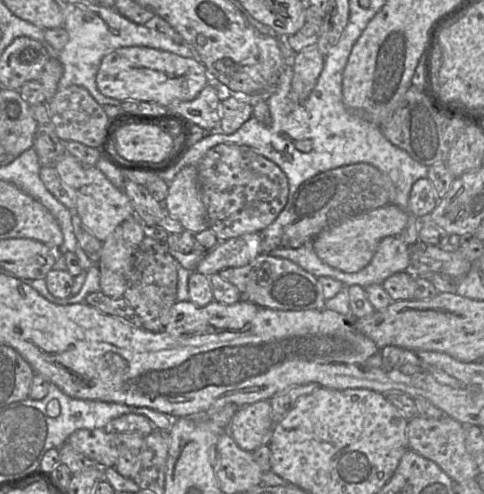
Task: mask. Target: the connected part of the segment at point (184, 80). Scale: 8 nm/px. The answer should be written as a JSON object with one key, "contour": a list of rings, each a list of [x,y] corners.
{"contour":[[[141,46],[118,48],[111,51],[101,60],[95,83],[98,91],[108,98],[119,101],[143,101],[168,107],[172,103],[191,101],[197,97],[208,84],[205,66],[194,59],[184,58],[176,54]]]}

